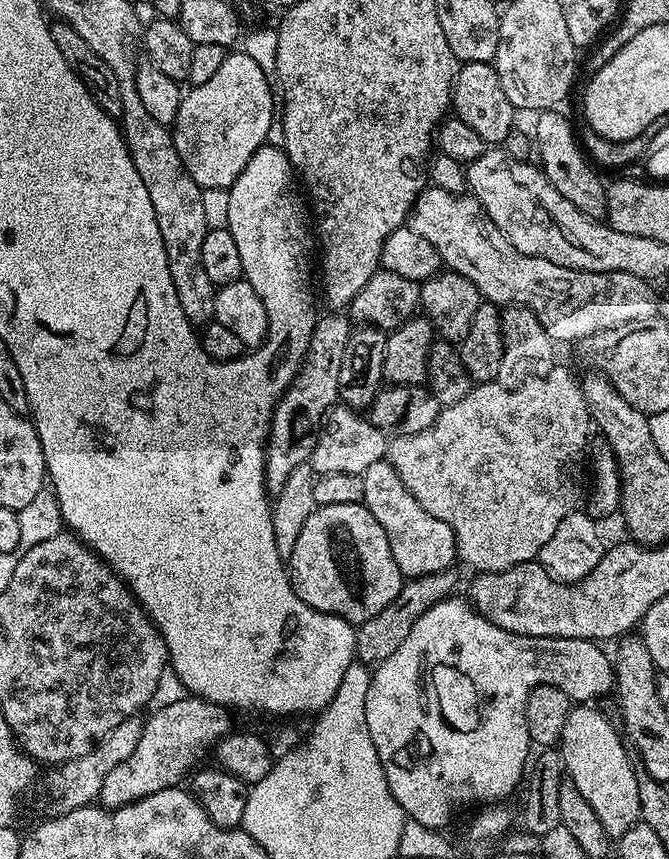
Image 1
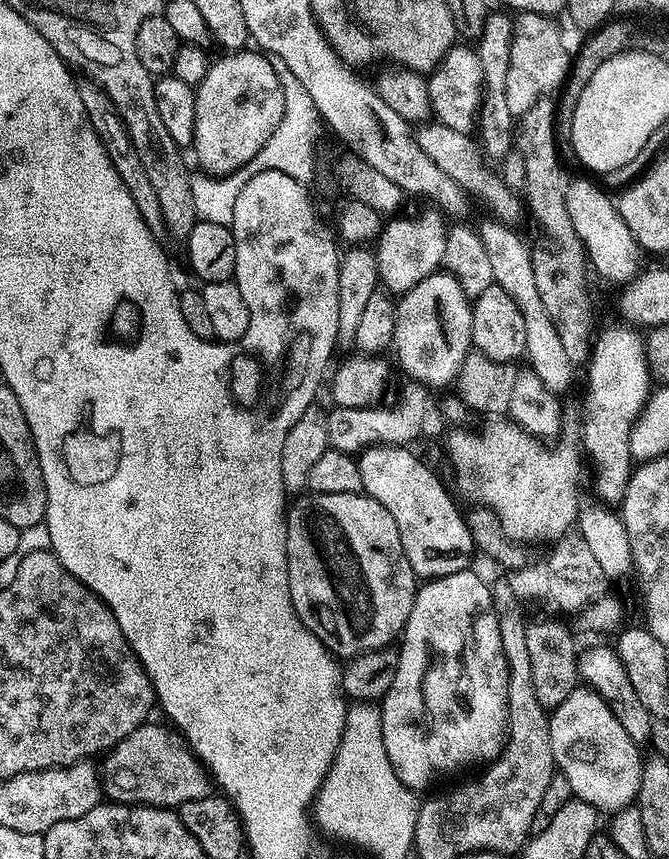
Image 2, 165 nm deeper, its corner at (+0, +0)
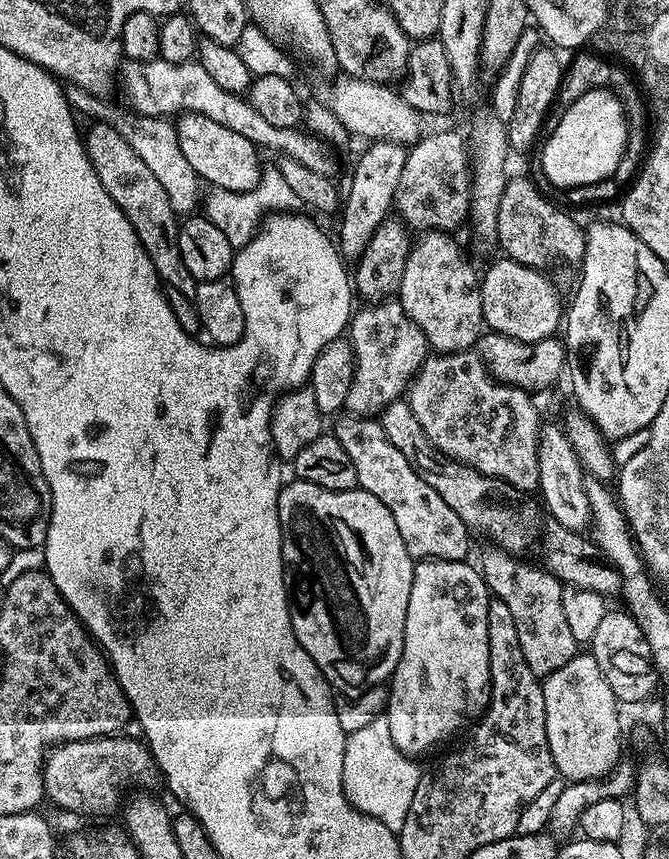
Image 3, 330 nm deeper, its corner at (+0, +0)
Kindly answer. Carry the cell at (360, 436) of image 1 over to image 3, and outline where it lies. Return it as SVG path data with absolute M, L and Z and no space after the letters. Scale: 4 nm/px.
M399 299L368 302L350 321L352 352L356 355L356 373L348 391L344 408L351 415L375 417L390 402L407 393L416 371L430 354L426 334L406 314Z

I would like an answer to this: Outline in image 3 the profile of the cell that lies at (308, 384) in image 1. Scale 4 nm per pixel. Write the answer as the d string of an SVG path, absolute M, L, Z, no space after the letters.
M377 140L367 145L368 149L356 160L356 169L352 172L352 181L348 184L348 197L343 197L342 211L340 216L340 240L338 236L338 247L345 261L355 262L359 260L362 250L366 250L366 242L374 238L374 230L386 219L389 219L396 203L396 191L398 181L402 179L402 169L406 167L408 148L402 144L395 144L390 140Z

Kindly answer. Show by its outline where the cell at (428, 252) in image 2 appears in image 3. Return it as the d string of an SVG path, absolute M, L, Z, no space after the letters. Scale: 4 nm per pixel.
M436 132L427 136L408 148L394 205L399 219L409 229L416 231L417 228L420 234L429 230L453 230L469 219L471 210L472 169L465 133Z

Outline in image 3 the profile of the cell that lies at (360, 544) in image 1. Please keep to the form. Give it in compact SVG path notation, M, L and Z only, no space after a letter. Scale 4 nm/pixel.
M289 480L280 489L278 522L294 634L337 693L358 696L368 688L378 688L391 681L402 658L414 558L406 550L402 534L398 534L394 514L374 494L363 490L335 492L314 486L314 482Z

